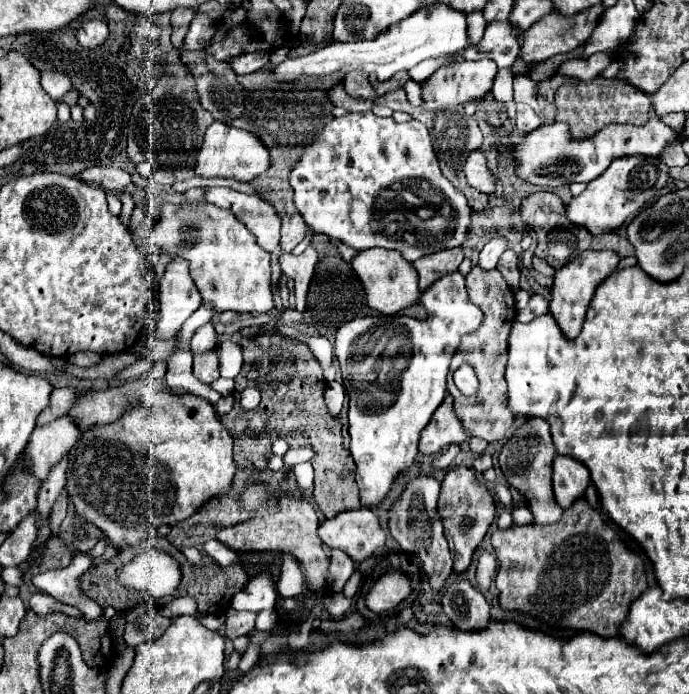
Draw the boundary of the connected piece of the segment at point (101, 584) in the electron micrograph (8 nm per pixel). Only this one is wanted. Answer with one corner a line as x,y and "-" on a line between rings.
129,549
129,553
121,551
113,559
89,567
85,571
85,575
81,577
83,591
95,603
99,603
101,607
111,605
117,611
135,607
135,601
129,601
129,591
125,587
119,587
119,583
115,581
119,577
119,571
123,571
123,567
125,567
125,563
129,559
133,559
133,551
131,549

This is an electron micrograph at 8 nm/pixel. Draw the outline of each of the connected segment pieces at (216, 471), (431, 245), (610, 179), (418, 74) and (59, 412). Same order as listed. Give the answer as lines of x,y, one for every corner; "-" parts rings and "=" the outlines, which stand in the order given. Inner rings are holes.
153,379
151,381
151,399
141,401
137,407
133,407
131,411
127,411
121,419
113,421
111,425
101,425
101,427
93,427
91,431
83,431
77,445
71,447
69,451
69,469
67,469
67,489
69,489
69,497
75,503
75,509
79,513
79,517
83,517
85,521
93,523
97,529
101,529
105,533
105,537
117,545
117,547
137,547
141,545
145,539
149,539
151,535
157,533
157,529
161,525
175,525
187,517
191,517
195,511
199,511
207,501
211,501
217,495
225,495
233,483
235,477
235,463
233,463
233,439
229,435
229,431
221,425
219,415
215,411
215,407
195,395
173,395
169,389
165,389
163,381
=
373,111
335,117
321,131
319,139
305,149
289,175
289,183
295,191
295,209
307,227
315,233
325,233
331,239
339,239
357,251
373,247
395,249
413,263
423,255
461,247
471,231
471,207
463,193
443,177
431,135
419,121
395,123
393,119
373,115
=
635,155
615,159
603,175
587,183
587,189
579,197
573,197
573,201
567,205
567,219
579,227
585,227
591,231
591,235
617,231
633,215
637,215
645,203
655,199
667,181
667,165
661,163
659,157
=
463,49
463,51
457,51
457,55
445,55
445,57
439,57
439,59
425,59
425,63
415,65
415,67
409,71
409,77
411,77
415,83
423,83
423,81
427,81
439,67
457,63
457,59
461,59
463,53
465,53
465,49
=
71,387
53,389
49,405
47,405
47,407
39,413
39,417
37,417
37,425
45,425
45,423
49,423
49,421
55,421
55,419
67,415
73,403
75,403
75,391
73,391

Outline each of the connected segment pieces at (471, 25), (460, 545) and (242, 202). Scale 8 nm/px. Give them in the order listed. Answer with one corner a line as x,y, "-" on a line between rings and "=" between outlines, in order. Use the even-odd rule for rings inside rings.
473,11
473,13
467,15
467,33
471,35
471,43
467,43
467,49
477,45
483,39
485,27
487,27
487,21
483,19
481,11
=
467,467
451,469
443,483
441,483
441,497
439,497
439,515
443,519
445,537
449,541
449,549
453,555
453,569
457,573
465,573
471,565
471,557
477,545
483,541
489,525
495,519
495,503
489,495
487,487
475,477
475,473
=
217,185
205,187
203,199
219,209
231,211
255,235
257,243
265,251
271,253
271,251
279,249
281,221
269,203
265,203
253,195
241,193
233,187
217,187

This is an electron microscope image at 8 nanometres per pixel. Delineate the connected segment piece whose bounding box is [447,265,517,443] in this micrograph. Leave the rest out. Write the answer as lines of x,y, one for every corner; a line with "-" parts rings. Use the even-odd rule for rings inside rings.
473,267
471,273
465,277
467,279
467,293
471,303
475,303
483,311
483,323
479,325
477,331
467,333
461,339
461,345
457,353
453,355
451,361
451,371
447,375
447,385
449,385
449,395
453,397
453,409
463,423
465,433
483,437
485,441
499,441
503,435
511,431
511,425
515,421
515,415
507,409
507,383
505,383
505,365
507,365
507,337
511,331
511,325
515,321
515,299
505,283
503,275
493,269
493,271
483,271
481,267
-
469,363
479,379
479,389
475,395
463,395
453,383
453,371
461,365

